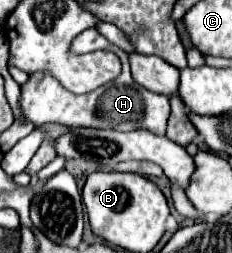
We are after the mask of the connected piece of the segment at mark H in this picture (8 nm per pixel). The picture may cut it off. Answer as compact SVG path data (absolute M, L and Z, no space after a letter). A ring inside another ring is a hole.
M89 28L81 32L73 44L71 50L75 54L92 53L97 50L113 50L121 62L123 62L123 72L113 80L113 84L101 86L89 94L75 96L69 90L65 90L53 76L45 72L35 72L29 76L29 82L21 86L21 110L23 116L33 122L35 126L41 126L45 122L61 122L69 128L117 128L117 130L137 130L145 128L153 134L163 136L167 128L167 118L169 118L169 98L161 94L153 94L145 88L141 88L133 78L129 70L129 54L111 44L97 28Z

